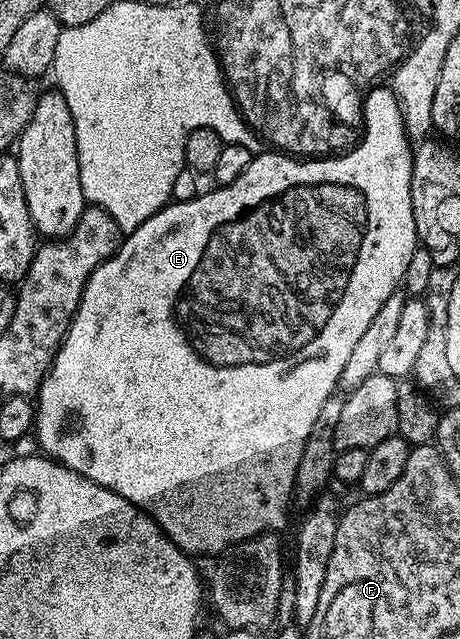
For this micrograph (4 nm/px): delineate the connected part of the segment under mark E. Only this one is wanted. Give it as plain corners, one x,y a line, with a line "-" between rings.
383,86
372,87
368,92
365,101
365,131
361,139
350,150
336,155
334,158
296,158
286,155
278,150
266,150
260,154
252,155
249,166
245,166
245,174
237,178
237,182
212,187
212,192
205,191
198,194
191,201
181,201
179,203
168,203
167,207
160,212
152,212
149,219
141,222
137,230
126,233
125,239
120,243
119,249
113,256
110,256
101,266
97,268
87,280
87,286
83,291
83,296
79,300
79,309
75,312
74,319
71,320
70,327
67,328
67,335
63,338
63,345
55,355
55,363
52,364
50,372
46,379
40,385
37,394
37,411
35,413
35,426
33,432
38,437
42,451
52,460
58,460
69,470
97,482
97,486
105,486
121,498
133,502
142,512
148,512
152,518
159,523
161,530
171,539
182,552
190,554
192,557
211,556
222,554
235,547
243,540
251,540
255,536
261,536
265,532
275,532
287,520
287,507
292,506
293,497
296,495
295,479
297,478
297,468
301,463
302,451
305,450
306,439
312,433
313,422
317,419
317,414
324,409
325,402
336,395
339,386
339,375
341,370
345,370
345,362
349,358
349,353
353,350
354,344
361,339
361,334
365,334
369,322
381,310
385,298
393,294
400,287
399,283
403,280
403,275
407,272
407,267
411,264
411,259
415,256
415,248
419,244
419,236
415,233
415,223
413,222
413,202
411,201
411,157
413,155
412,145
409,143
407,130
403,126
403,111
399,109
399,100
390,87

